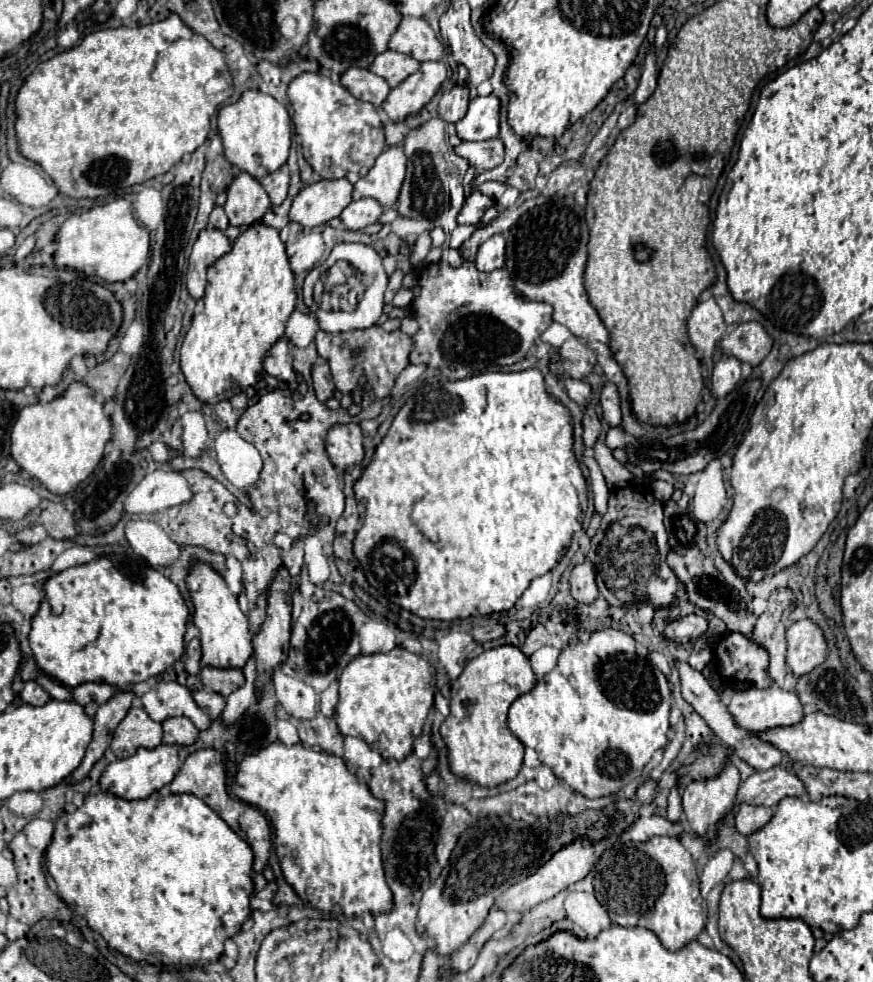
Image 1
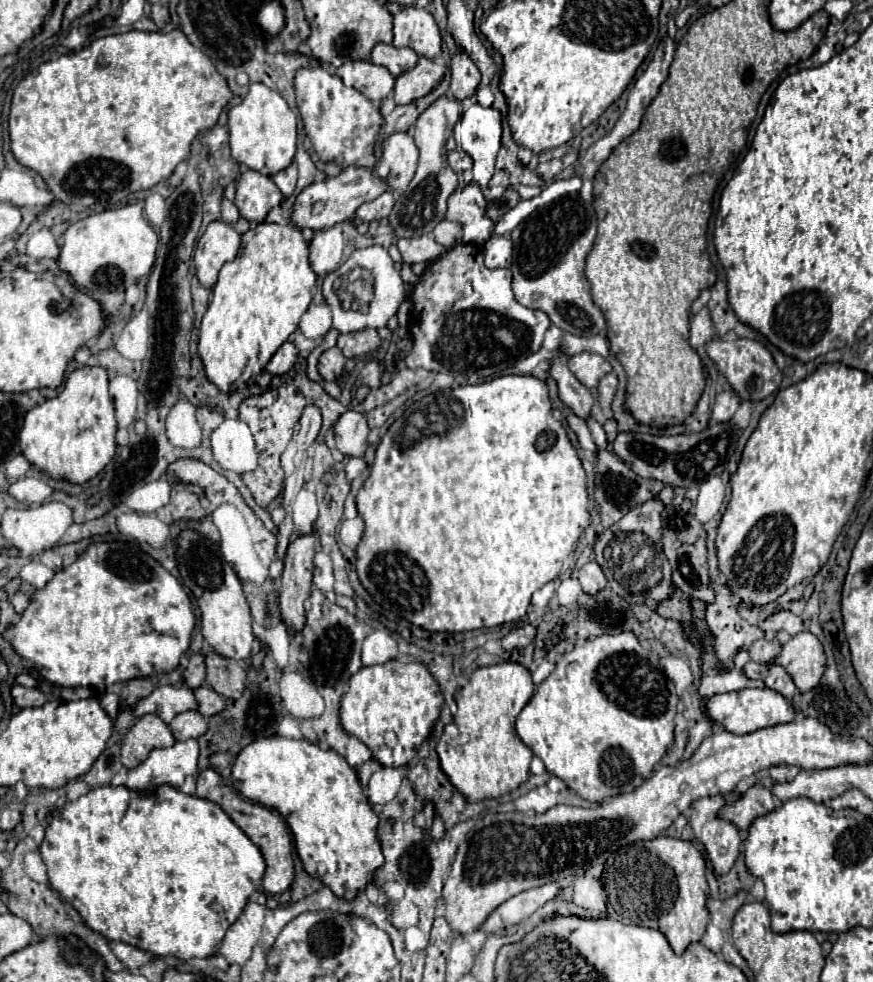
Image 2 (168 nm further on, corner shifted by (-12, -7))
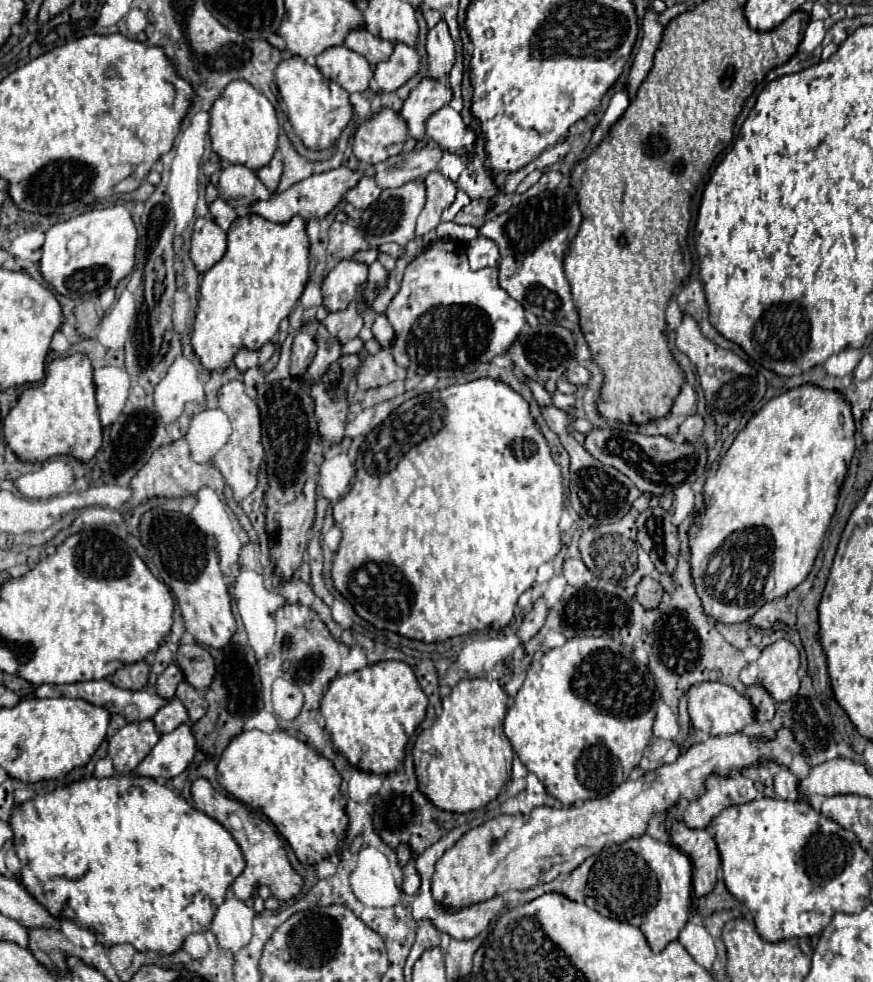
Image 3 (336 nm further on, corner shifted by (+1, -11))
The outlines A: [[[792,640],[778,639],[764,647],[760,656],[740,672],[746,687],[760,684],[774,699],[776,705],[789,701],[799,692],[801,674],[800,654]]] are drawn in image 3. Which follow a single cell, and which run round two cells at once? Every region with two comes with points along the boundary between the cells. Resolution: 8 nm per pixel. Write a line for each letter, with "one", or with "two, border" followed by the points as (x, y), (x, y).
A: one

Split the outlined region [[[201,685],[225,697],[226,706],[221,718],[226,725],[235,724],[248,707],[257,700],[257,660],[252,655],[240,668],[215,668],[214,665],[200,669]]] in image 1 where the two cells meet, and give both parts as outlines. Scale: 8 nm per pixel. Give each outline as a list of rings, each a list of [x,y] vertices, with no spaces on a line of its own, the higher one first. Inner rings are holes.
[[[252,655],[242,667],[243,672],[243,686],[234,689],[228,697],[225,697],[226,706],[222,712],[221,718],[226,725],[235,724],[235,721],[242,716],[248,707],[257,700],[258,693],[256,693],[257,684],[257,660],[255,655]]]
[[[214,665],[203,666],[200,669],[201,685],[205,689],[218,692],[228,697],[234,689],[243,686],[243,672],[240,668],[215,668]]]

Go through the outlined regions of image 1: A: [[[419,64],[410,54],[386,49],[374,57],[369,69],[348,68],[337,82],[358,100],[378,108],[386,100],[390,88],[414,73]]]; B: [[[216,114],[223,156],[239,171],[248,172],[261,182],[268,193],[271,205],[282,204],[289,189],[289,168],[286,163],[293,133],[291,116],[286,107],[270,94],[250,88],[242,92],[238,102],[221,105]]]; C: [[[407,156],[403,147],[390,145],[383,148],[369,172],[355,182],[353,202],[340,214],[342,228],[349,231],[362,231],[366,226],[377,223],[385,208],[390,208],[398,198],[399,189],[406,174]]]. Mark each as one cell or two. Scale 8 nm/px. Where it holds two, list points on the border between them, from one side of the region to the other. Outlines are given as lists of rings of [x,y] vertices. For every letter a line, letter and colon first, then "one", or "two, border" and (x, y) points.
A: two, border (368, 69), (380, 75), (391, 86)
B: two, border (285, 164), (267, 173), (259, 180)
C: two, border (353, 200), (360, 197), (373, 197), (385, 207)

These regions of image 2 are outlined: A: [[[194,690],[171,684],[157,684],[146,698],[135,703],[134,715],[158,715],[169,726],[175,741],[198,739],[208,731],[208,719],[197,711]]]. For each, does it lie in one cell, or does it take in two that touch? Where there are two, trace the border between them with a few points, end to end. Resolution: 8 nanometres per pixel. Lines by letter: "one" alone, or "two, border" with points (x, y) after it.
A: two, border (196, 711), (185, 710), (180, 712), (170, 721), (169, 725)

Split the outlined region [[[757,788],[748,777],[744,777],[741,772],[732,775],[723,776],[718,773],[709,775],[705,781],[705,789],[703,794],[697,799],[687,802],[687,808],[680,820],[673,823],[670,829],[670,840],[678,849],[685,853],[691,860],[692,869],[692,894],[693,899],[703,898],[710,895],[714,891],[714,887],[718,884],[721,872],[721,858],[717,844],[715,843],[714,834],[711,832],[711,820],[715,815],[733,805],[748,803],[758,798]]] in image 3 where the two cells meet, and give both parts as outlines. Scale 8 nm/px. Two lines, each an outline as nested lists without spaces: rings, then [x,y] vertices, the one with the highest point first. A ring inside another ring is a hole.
[[[741,772],[726,776],[712,773],[705,781],[703,794],[687,802],[680,820],[691,829],[709,829],[711,820],[721,810],[748,803],[758,796],[752,779],[744,777]]]
[[[677,820],[670,829],[670,840],[691,860],[693,899],[714,891],[721,872],[721,858],[710,829],[691,829]]]

